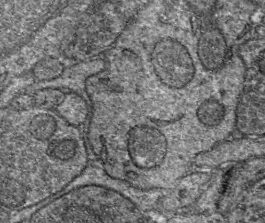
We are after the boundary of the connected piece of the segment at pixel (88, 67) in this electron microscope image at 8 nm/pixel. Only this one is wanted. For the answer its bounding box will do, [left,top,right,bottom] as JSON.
[23,56,106,118]

